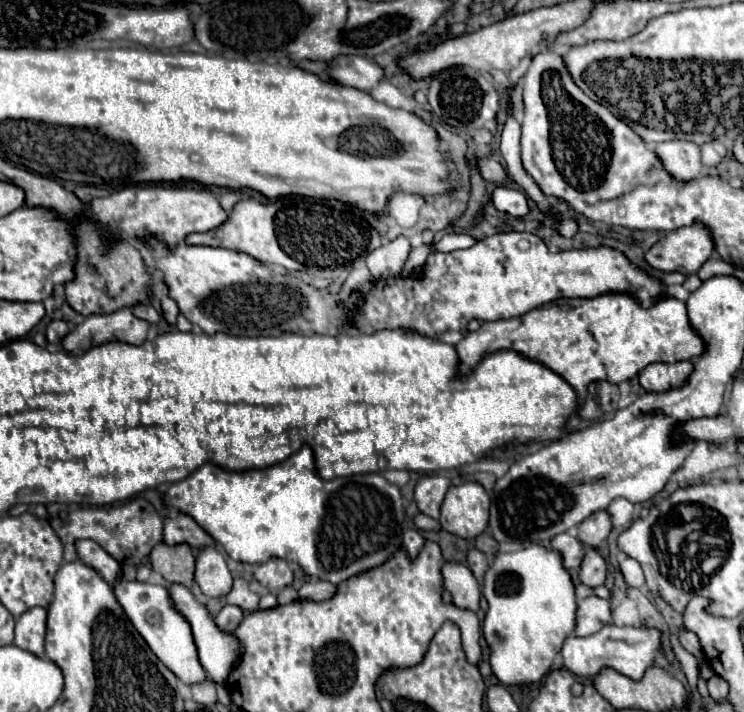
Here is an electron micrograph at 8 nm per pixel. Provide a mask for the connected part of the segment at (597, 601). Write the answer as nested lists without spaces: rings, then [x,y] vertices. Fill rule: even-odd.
[[[592,595],[578,601],[578,625],[576,625],[578,637],[592,635],[610,623],[612,615],[610,615],[610,603],[606,599]]]

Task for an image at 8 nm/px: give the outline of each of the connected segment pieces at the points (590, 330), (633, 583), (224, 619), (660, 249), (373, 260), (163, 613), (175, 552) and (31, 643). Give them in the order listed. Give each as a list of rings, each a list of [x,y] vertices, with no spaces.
[[[604,293],[604,295],[592,297],[592,299],[560,299],[560,303],[554,303],[554,301],[546,303],[520,317],[482,323],[478,331],[468,333],[456,345],[456,351],[460,357],[460,373],[470,371],[472,367],[476,367],[476,363],[484,355],[500,351],[500,349],[514,349],[530,359],[544,363],[554,373],[564,377],[574,387],[578,397],[584,399],[586,387],[590,381],[606,379],[606,381],[618,385],[618,383],[638,375],[650,363],[656,363],[656,361],[676,363],[676,361],[684,361],[684,359],[696,359],[704,353],[706,345],[704,345],[704,339],[692,329],[684,301],[670,297],[670,295],[662,295],[660,301],[656,301],[652,307],[644,309],[638,303],[638,299],[630,293]]]
[[[626,557],[622,563],[620,563],[620,569],[624,573],[624,579],[630,587],[638,587],[638,589],[644,589],[644,575],[642,575],[642,567],[636,559],[632,557]]]
[[[226,605],[218,615],[216,615],[216,623],[220,629],[224,631],[232,631],[240,625],[240,621],[244,619],[244,611],[236,605]]]
[[[692,223],[690,227],[670,231],[664,239],[646,251],[644,259],[658,271],[678,271],[682,275],[688,275],[696,273],[712,255],[712,251],[714,239],[710,235],[710,229],[704,223]]]
[[[396,237],[394,241],[384,243],[382,247],[378,247],[376,251],[372,251],[366,259],[370,273],[376,279],[382,277],[396,277],[402,273],[404,263],[410,255],[410,241],[406,237]]]
[[[120,581],[114,587],[114,593],[124,609],[124,613],[130,617],[136,631],[144,637],[148,647],[154,651],[154,655],[186,685],[196,685],[200,681],[206,681],[208,675],[204,667],[198,661],[192,627],[188,625],[186,617],[174,607],[170,589],[164,585],[152,585],[152,583],[140,583],[140,581]]]
[[[160,543],[150,553],[150,563],[166,583],[180,583],[190,587],[194,583],[194,553],[190,545],[166,545]]]
[[[32,607],[16,619],[14,645],[28,649],[38,657],[44,655],[44,635],[46,635],[46,609]]]

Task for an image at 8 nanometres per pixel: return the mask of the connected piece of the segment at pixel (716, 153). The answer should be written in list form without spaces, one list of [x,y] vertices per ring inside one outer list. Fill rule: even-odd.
[[[710,141],[702,145],[702,163],[706,167],[718,165],[726,157],[726,147],[720,141]]]

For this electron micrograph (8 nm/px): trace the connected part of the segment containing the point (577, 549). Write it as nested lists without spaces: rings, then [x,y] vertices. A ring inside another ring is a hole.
[[[560,533],[552,539],[552,549],[560,551],[564,557],[564,567],[566,569],[578,569],[584,557],[584,545],[570,533]]]

